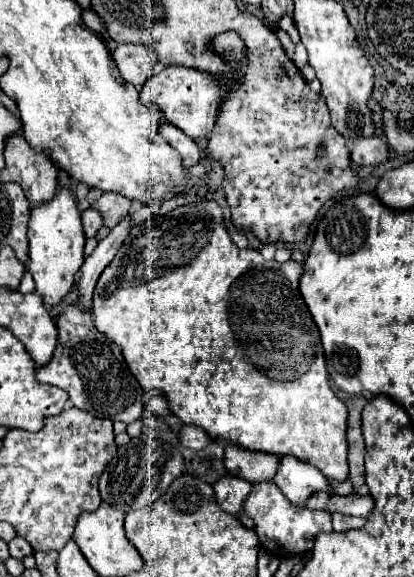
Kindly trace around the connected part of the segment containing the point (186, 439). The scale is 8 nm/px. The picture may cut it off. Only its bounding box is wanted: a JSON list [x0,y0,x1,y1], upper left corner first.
[181,426,213,450]

